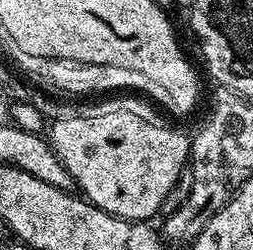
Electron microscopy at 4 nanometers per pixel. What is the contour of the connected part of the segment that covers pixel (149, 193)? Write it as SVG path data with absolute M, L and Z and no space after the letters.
M112 95L101 101L93 113L51 122L51 147L91 205L127 221L148 221L161 212L163 200L189 164L189 134L175 129L159 108L139 96Z

